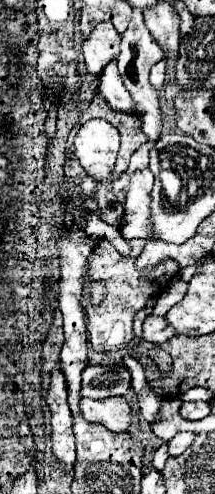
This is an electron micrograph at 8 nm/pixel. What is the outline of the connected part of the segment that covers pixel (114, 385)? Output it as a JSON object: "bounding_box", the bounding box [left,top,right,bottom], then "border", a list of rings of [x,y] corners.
{"bounding_box":[81,365,131,399],"border":[[[89,365],[83,369],[81,395],[91,399],[105,399],[113,395],[127,395],[131,387],[131,375],[125,365],[105,367],[105,365]]]}

